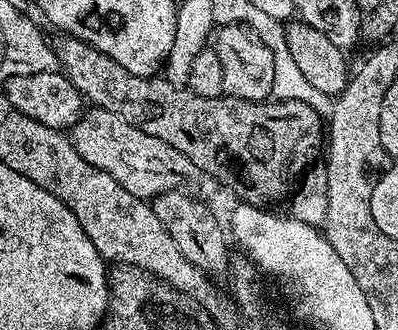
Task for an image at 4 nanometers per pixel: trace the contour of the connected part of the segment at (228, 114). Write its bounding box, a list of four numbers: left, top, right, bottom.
[51,34,322,206]

